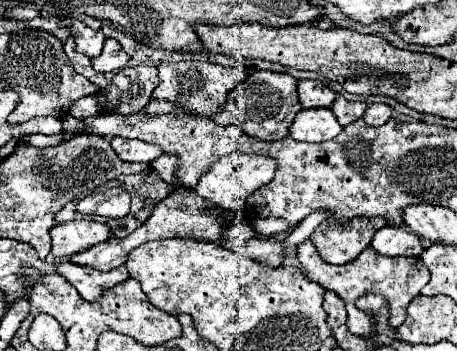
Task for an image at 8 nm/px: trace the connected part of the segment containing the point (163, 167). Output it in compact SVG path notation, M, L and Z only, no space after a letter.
M162 154L160 158L156 158L156 160L152 162L152 168L154 168L154 170L158 170L158 172L160 172L160 176L162 176L162 178L166 178L166 182L172 182L174 186L178 186L178 188L180 188L180 182L174 178L176 162L178 162L178 158L176 158L176 156L172 156L172 154Z

